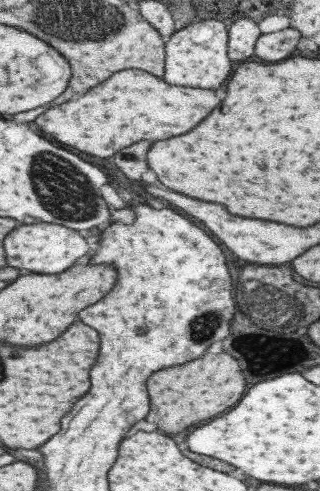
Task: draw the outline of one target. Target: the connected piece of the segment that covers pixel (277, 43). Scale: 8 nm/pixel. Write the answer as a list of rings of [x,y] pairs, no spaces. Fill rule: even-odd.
[[[284,28],[270,34],[261,34],[256,39],[254,56],[268,62],[278,62],[288,58],[296,50],[296,42],[300,36],[292,28]]]

